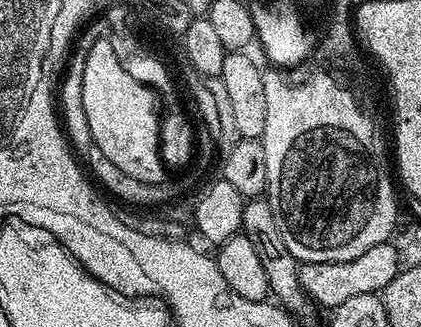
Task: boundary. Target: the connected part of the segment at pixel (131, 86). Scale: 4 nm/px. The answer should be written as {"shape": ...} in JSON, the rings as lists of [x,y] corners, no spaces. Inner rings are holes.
{"shape":[[[108,39],[90,42],[85,59],[85,83],[83,84],[83,102],[85,115],[89,123],[89,131],[94,148],[100,149],[109,159],[109,163],[121,167],[125,175],[150,185],[160,184],[164,180],[165,166],[159,155],[159,126],[161,120],[160,110],[155,110],[156,94],[149,86],[142,85],[129,72],[125,71],[113,46]]]}

